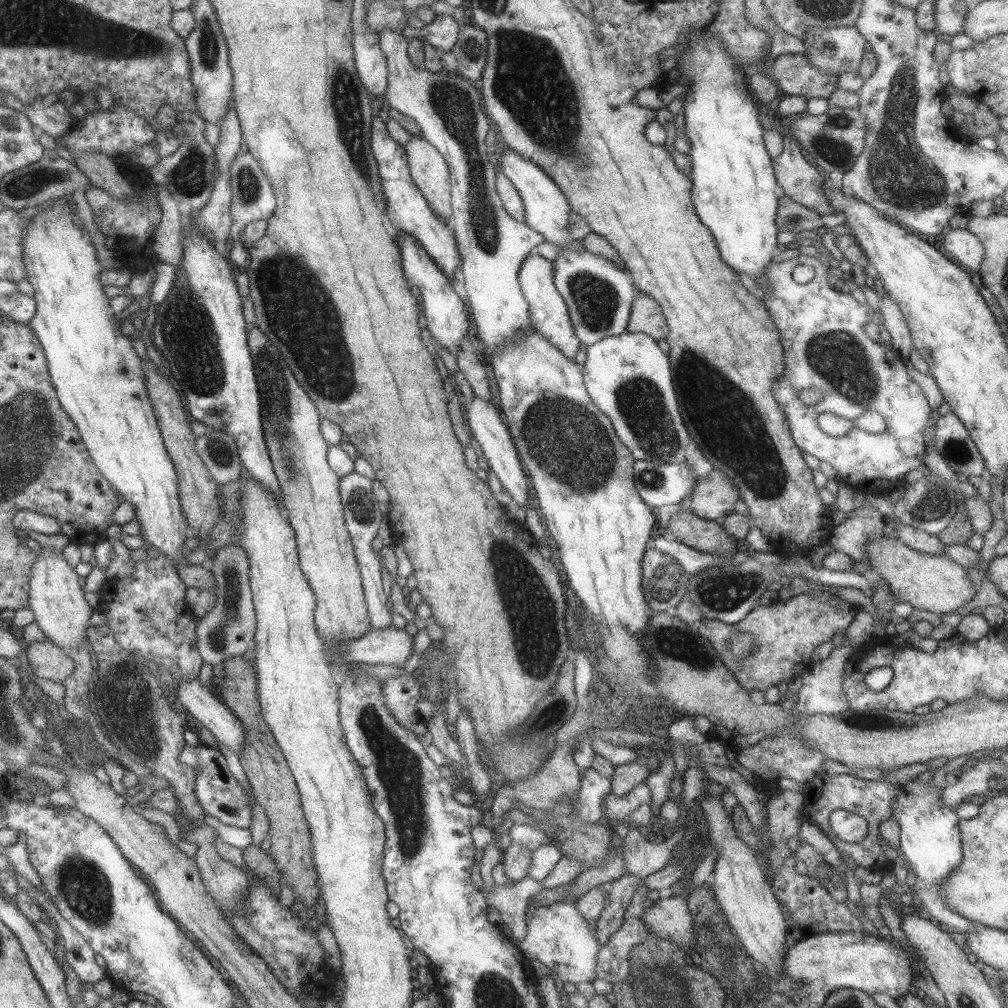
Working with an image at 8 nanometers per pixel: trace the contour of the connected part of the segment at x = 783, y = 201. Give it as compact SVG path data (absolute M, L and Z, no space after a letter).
M785 195L777 199L776 205L774 221L779 231L789 230L789 232L799 233L803 230L816 230L822 226L816 210L801 206Z

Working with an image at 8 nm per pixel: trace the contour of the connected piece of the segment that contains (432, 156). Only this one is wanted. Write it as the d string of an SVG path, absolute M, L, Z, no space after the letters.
M421 135L412 136L404 149L411 181L421 191L433 214L442 222L449 223L452 216L451 183L444 158Z

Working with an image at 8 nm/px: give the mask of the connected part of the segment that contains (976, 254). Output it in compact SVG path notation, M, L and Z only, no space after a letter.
M966 228L951 229L944 235L943 250L964 270L971 274L979 272L984 248L981 241Z

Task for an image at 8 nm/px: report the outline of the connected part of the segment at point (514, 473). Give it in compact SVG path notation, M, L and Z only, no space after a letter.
M477 396L471 397L465 403L465 419L467 426L473 434L473 439L479 443L479 448L483 452L483 457L487 460L488 468L494 472L495 476L500 480L502 487L508 492L512 500L514 500L520 508L524 508L523 502L527 502L527 478L525 472L521 470L517 452L511 439L511 434L507 430L507 426L503 424L503 419L499 416L499 412L495 409L492 402L485 402Z

